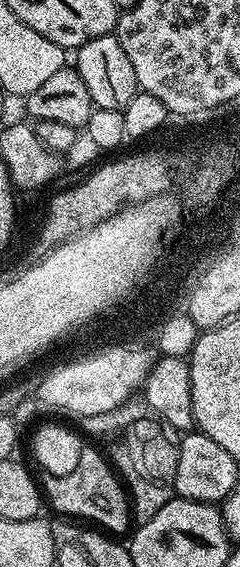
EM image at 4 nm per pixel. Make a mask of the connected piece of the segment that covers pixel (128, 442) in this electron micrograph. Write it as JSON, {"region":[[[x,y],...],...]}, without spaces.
{"region":[[[140,401],[126,402],[118,409],[110,409],[110,413],[85,415],[82,423],[83,434],[89,440],[97,439],[92,441],[103,448],[126,484],[130,496],[130,511],[135,522],[142,524],[150,521],[150,517],[154,517],[154,513],[158,513],[158,509],[162,509],[162,505],[169,503],[176,495],[174,473],[178,469],[178,447],[165,424]]]}

